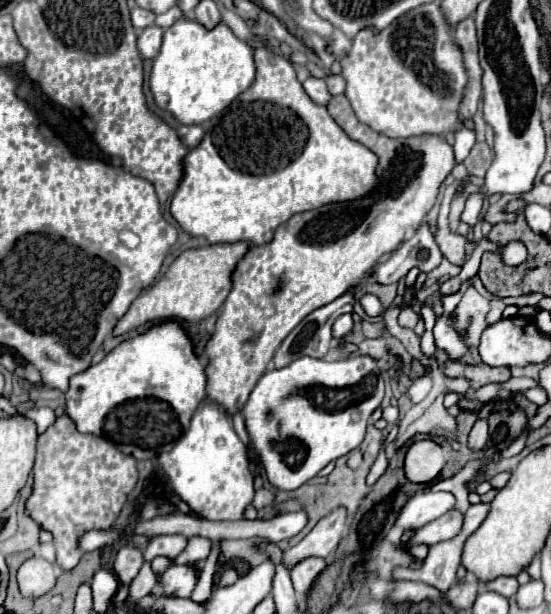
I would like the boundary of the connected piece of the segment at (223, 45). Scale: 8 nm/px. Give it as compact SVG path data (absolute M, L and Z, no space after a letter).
M179 19L163 35L163 47L153 61L149 87L159 109L169 111L183 125L201 125L221 113L253 81L253 47L237 39L225 23L207 31L193 19Z

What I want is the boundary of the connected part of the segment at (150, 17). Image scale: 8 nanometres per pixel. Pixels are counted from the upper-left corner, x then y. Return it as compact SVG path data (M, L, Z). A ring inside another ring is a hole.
M135 7L131 11L131 23L135 29L145 29L149 25L153 25L155 21L155 13L149 13L147 9L141 9L141 7Z

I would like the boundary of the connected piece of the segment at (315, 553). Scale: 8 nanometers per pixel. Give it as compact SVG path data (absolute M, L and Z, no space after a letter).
M339 507L331 515L323 517L303 541L299 541L297 545L283 553L283 565L291 569L307 557L327 559L337 549L339 541L345 535L345 529L347 529L347 511Z

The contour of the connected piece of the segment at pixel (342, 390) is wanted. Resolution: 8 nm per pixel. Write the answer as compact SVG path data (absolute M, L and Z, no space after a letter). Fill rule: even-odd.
M363 355L345 357L337 361L299 357L281 369L271 369L263 373L263 377L257 381L255 389L251 391L243 407L243 417L245 417L249 439L261 457L269 483L281 491L295 491L303 483L313 479L331 461L359 447L365 437L365 429L371 413L383 401L385 389L377 387L379 377L381 371L377 367L377 361Z

